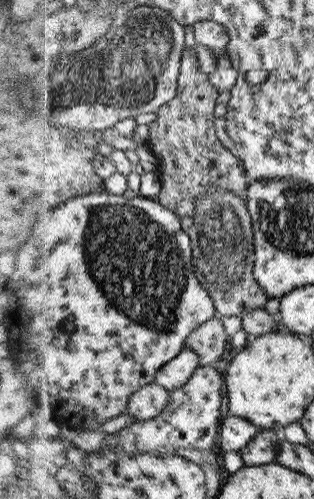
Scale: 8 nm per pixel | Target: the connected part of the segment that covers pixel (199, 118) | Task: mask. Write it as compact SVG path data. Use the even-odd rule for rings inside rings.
M195 46L188 48L186 53L183 57L183 67L182 67L182 73L179 77L179 95L175 97L174 100L169 101L166 105L163 105L162 108L160 108L157 111L157 118L155 121L153 121L149 127L150 127L150 135L147 144L150 145L152 151L156 155L156 157L159 159L158 163L158 171L161 173L161 178L163 181L163 190L161 195L157 198L159 203L162 203L162 205L167 206L168 208L172 209L178 216L182 217L194 217L197 213L198 209L198 198L202 198L202 196L205 196L206 194L214 194L214 192L218 192L221 189L223 189L224 192L236 192L238 196L248 199L249 198L249 189L250 186L253 184L253 179L249 176L249 173L247 172L247 169L243 165L244 161L239 157L239 154L236 152L233 152L231 149L228 149L224 142L220 139L217 127L216 127L216 118L213 117L216 115L216 105L218 105L218 97L220 97L220 92L216 87L212 86L212 83L210 83L210 74L204 73L201 70L200 67L200 60L197 54L197 49Z

